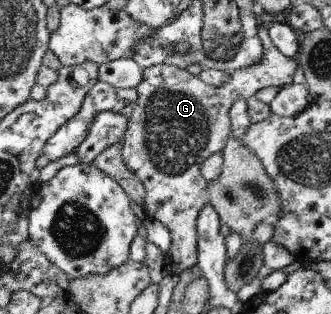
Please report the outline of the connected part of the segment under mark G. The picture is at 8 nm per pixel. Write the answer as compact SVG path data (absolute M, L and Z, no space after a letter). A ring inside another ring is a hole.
M264 16L260 27L262 39L266 40L266 56L259 65L234 71L226 85L214 86L201 81L186 69L176 65L148 67L144 70L143 81L137 86L138 102L128 117L128 126L121 141L121 153L126 168L141 181L146 193L144 206L147 217L161 222L172 235L169 253L165 253L165 274L179 275L197 262L197 216L210 202L207 182L201 176L201 164L211 156L223 152L231 136L229 111L235 100L249 99L266 87L281 88L293 82L297 59L284 56L268 36L269 18Z

